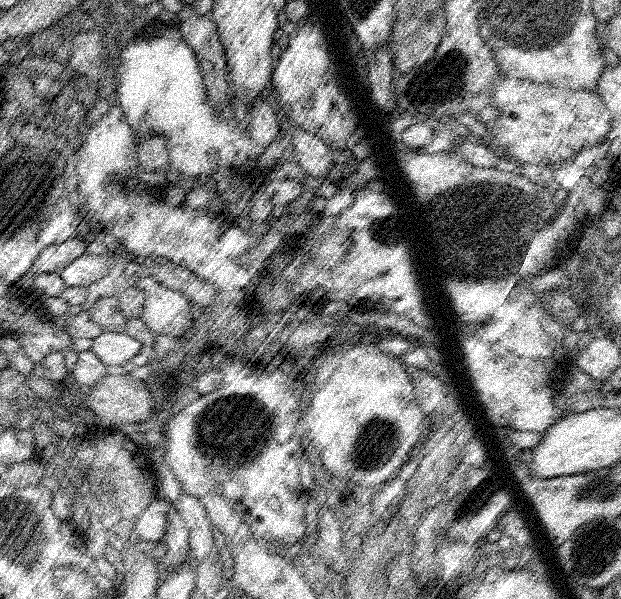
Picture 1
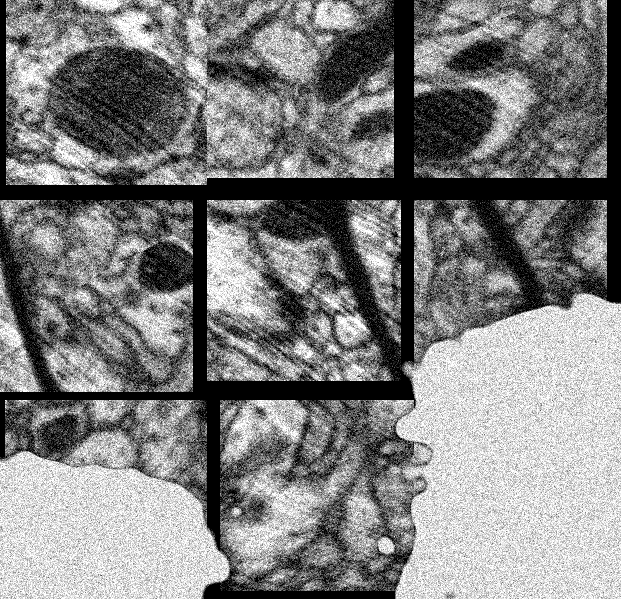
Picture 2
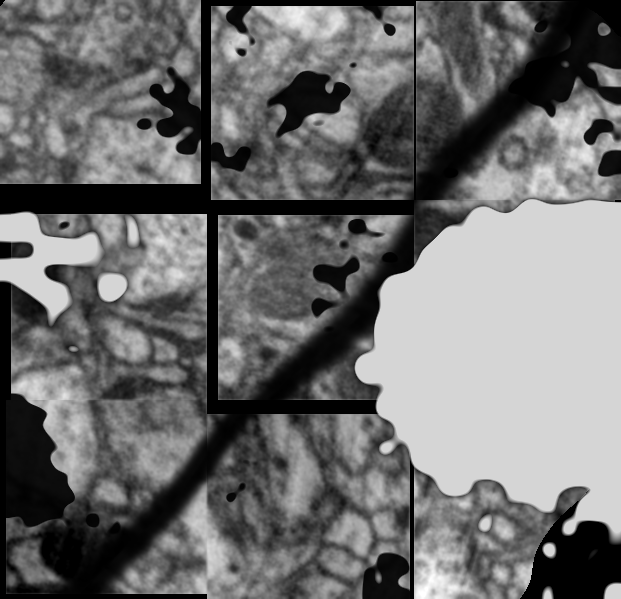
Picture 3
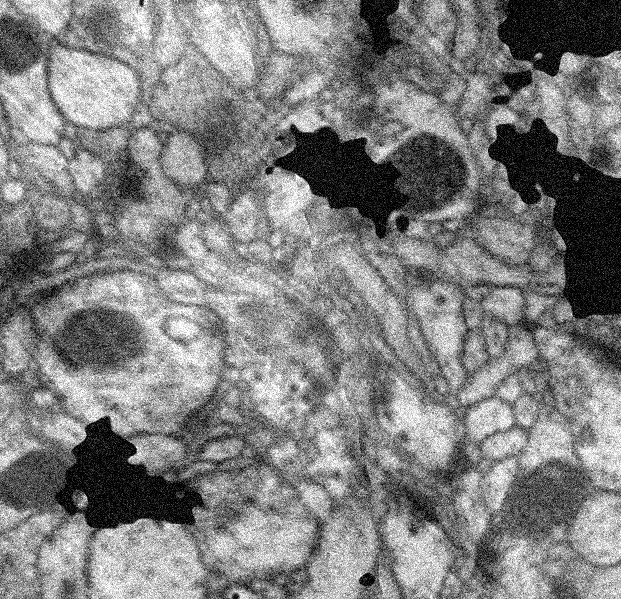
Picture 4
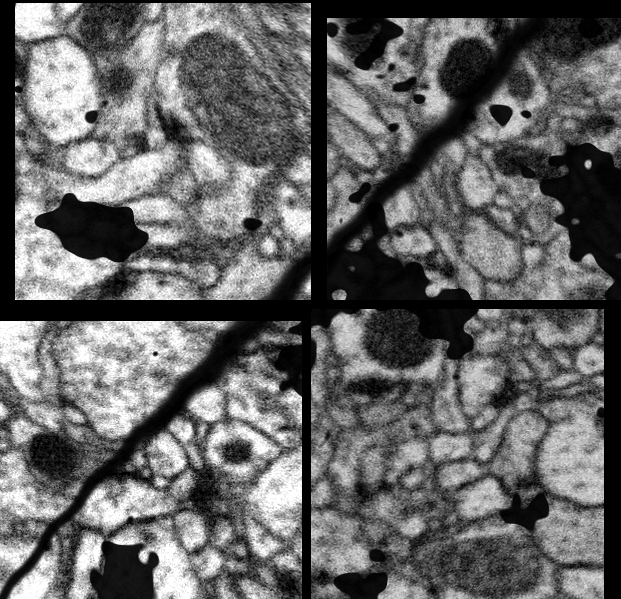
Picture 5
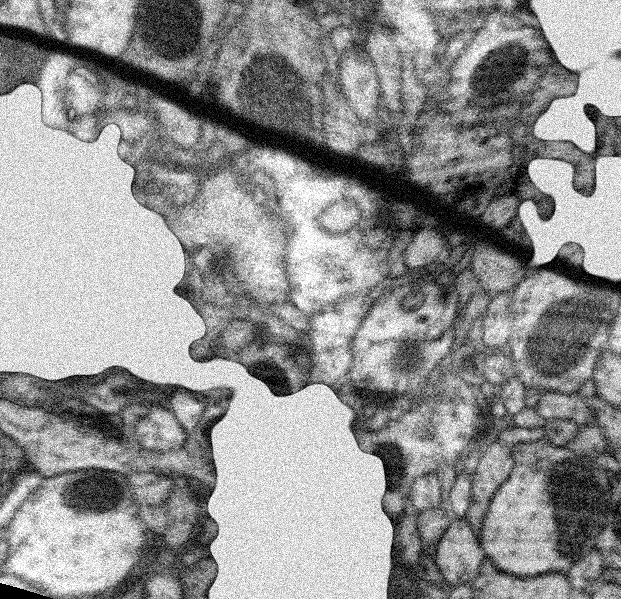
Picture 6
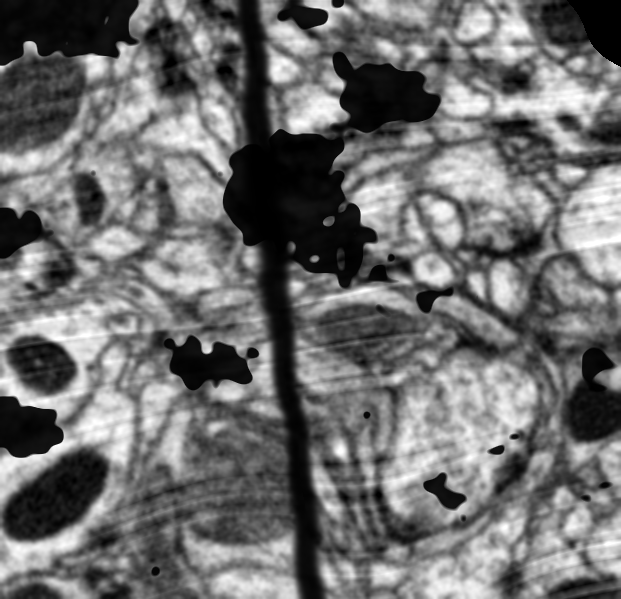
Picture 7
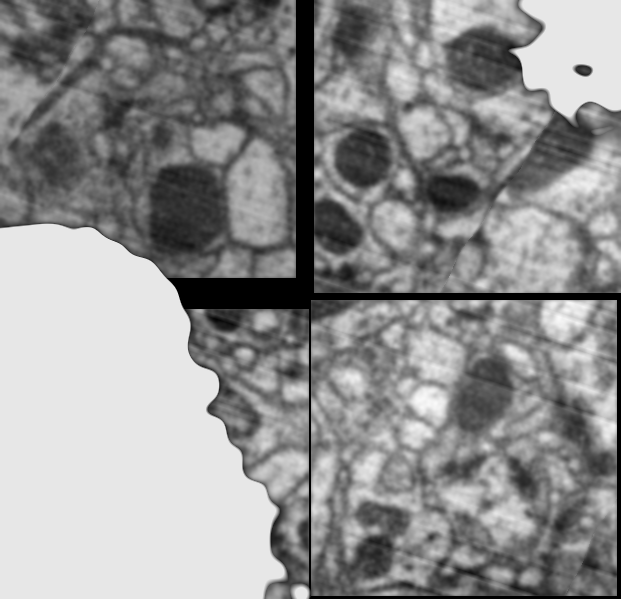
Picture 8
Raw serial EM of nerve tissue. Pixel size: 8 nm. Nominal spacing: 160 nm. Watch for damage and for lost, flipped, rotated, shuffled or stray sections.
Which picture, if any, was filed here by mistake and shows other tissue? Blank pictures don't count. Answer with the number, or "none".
none

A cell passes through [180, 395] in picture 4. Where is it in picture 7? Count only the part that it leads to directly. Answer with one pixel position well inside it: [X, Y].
[463, 438]

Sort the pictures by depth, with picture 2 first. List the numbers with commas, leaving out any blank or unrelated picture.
2, 1, 4, 3, 7, 5, 6, 8

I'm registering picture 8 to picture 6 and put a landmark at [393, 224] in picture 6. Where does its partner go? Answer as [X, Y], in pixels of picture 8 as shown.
[554, 386]

